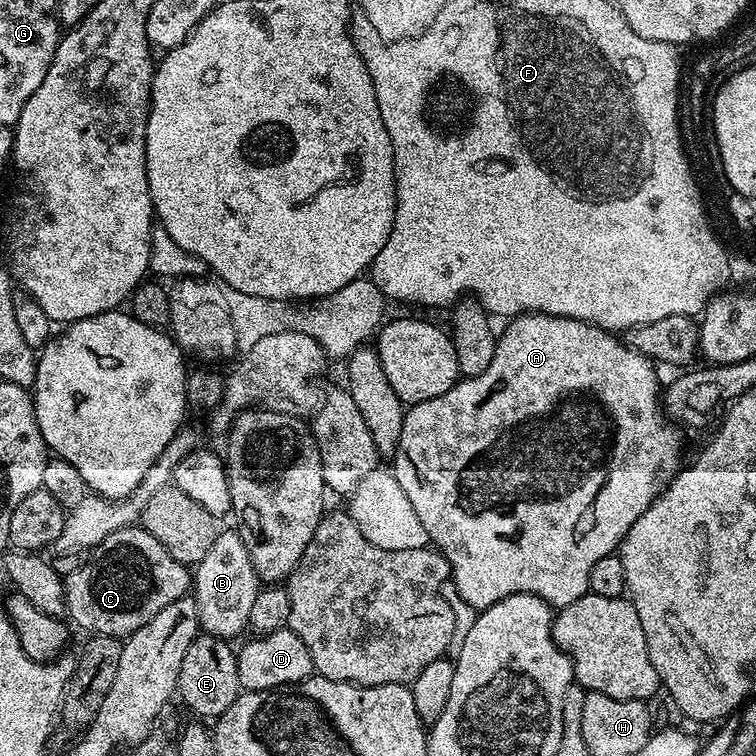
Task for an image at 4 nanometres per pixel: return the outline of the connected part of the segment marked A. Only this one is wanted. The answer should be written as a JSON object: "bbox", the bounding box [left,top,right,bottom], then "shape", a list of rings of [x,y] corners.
{"bbox":[394,312,684,610],"shape":[[[525,312],[523,314],[517,314],[511,317],[505,324],[508,325],[505,326],[504,333],[501,331],[496,341],[494,358],[490,358],[490,366],[486,370],[482,370],[482,374],[463,377],[457,380],[454,387],[446,390],[446,394],[438,394],[438,398],[430,398],[421,404],[413,404],[405,411],[399,450],[399,455],[401,457],[404,456],[404,460],[397,459],[395,461],[395,464],[397,464],[396,468],[394,467],[394,475],[398,486],[402,486],[402,490],[406,490],[406,498],[410,498],[410,506],[414,506],[414,514],[418,514],[422,526],[426,526],[426,534],[428,535],[429,541],[439,551],[443,552],[444,557],[447,558],[450,569],[450,584],[456,587],[457,594],[470,607],[476,608],[475,610],[483,610],[494,606],[499,600],[505,600],[508,596],[513,596],[519,592],[529,592],[531,596],[541,596],[549,606],[559,610],[565,608],[570,602],[574,602],[578,598],[588,595],[590,591],[588,587],[590,570],[594,566],[594,562],[598,562],[598,558],[606,558],[607,556],[613,555],[619,549],[626,538],[626,534],[630,530],[630,526],[634,526],[634,522],[638,522],[638,518],[642,518],[642,514],[646,514],[648,507],[655,503],[657,497],[663,493],[672,478],[680,471],[682,467],[680,451],[684,448],[684,436],[679,432],[681,429],[662,411],[662,400],[658,395],[658,388],[656,392],[657,365],[649,357],[634,351],[621,337],[619,340],[616,337],[619,335],[613,334],[609,329],[599,328],[597,324],[588,324],[584,320],[571,320],[568,316],[551,316],[545,312]]]}

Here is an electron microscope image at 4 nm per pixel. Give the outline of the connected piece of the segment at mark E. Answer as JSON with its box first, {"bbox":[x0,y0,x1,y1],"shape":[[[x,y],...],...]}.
{"bbox":[178,634,242,718],"shape":[[[198,634],[194,642],[186,650],[182,658],[182,670],[178,670],[178,696],[184,699],[184,704],[193,712],[193,717],[212,716],[218,718],[240,697],[242,691],[238,678],[237,653],[232,652],[231,643],[227,639],[216,636]]]}

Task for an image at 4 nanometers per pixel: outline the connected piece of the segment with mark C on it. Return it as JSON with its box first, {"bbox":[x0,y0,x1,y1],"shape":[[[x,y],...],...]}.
{"bbox":[64,524,191,639],"shape":[[[135,524],[116,530],[113,534],[107,535],[97,545],[96,550],[97,556],[93,560],[86,561],[81,568],[76,568],[64,576],[64,607],[67,619],[73,625],[76,623],[78,627],[85,628],[88,634],[127,639],[134,630],[140,629],[154,618],[159,610],[164,610],[171,602],[181,600],[191,591],[191,569],[171,558],[170,552],[158,542],[158,538],[141,525]]]}

